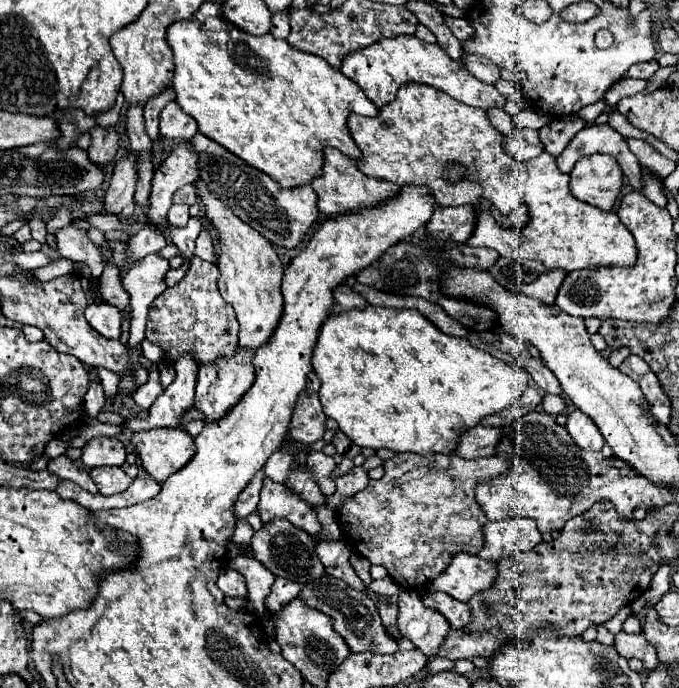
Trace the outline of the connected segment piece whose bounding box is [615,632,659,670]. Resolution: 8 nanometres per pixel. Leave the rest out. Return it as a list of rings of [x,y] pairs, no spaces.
[[[619,632],[615,636],[615,650],[623,658],[639,658],[645,664],[647,670],[651,670],[651,668],[655,668],[659,664],[655,648],[649,646],[649,642],[645,640],[643,634]]]

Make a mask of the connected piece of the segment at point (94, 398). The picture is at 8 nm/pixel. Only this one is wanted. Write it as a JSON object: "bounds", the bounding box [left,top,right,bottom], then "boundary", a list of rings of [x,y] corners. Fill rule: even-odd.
{"bounds":[85,366,105,418],"boundary":[[[85,366],[87,370],[89,370],[89,374],[91,374],[91,386],[89,386],[89,392],[87,392],[87,396],[85,396],[85,408],[87,408],[87,412],[89,412],[89,416],[91,418],[97,418],[97,414],[101,412],[101,408],[103,408],[103,404],[105,404],[105,396],[103,396],[103,388],[101,388],[101,382],[97,382],[97,372],[95,372],[95,368],[91,368],[91,366]]]}

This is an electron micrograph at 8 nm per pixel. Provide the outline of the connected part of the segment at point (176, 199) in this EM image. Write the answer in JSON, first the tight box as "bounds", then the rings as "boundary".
{"bounds":[173,184,197,206],"boundary":[[[187,184],[187,186],[183,186],[181,190],[177,190],[177,192],[173,194],[173,204],[187,204],[187,206],[197,204],[195,186],[193,186],[193,184]]]}

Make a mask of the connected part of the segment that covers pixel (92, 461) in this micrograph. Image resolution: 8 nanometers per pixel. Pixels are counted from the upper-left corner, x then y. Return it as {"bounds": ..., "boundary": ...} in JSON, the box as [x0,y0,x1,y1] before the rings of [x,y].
{"bounds":[81,438,125,468],"boundary":[[[91,438],[83,446],[81,462],[89,468],[95,466],[123,466],[125,464],[125,448],[117,438]]]}

